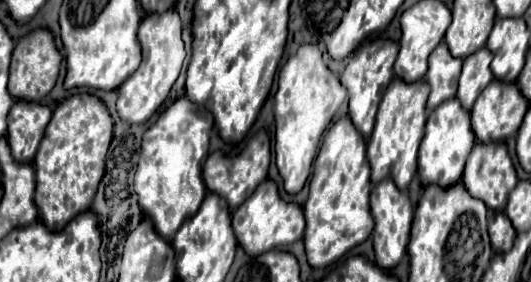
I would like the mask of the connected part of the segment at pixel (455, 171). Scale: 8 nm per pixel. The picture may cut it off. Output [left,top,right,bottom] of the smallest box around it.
[419,98,475,188]

